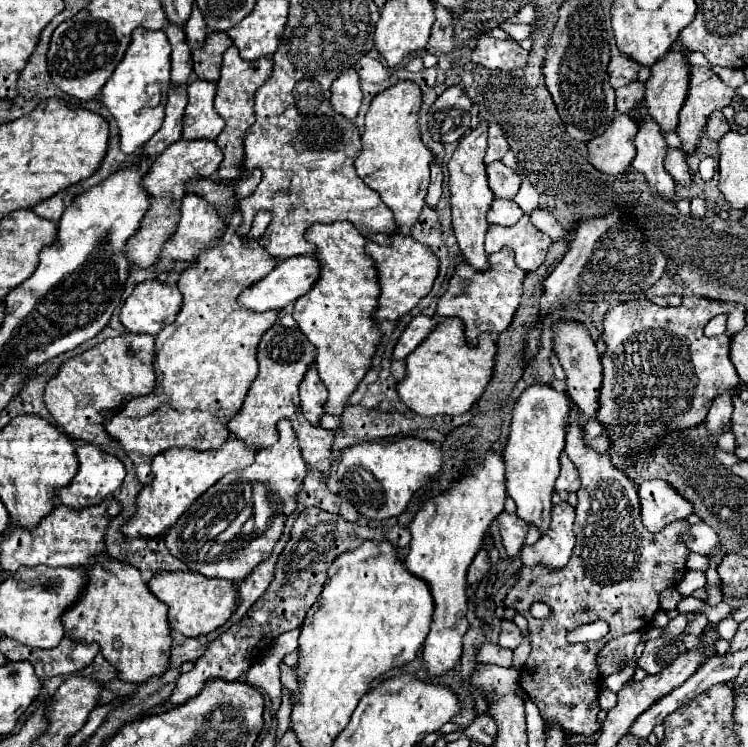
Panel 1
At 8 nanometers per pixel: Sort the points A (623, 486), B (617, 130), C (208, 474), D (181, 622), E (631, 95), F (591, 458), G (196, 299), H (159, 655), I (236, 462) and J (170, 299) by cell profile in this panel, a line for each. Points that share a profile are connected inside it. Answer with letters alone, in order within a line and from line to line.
A F
B
C I
D
E
G
H
J

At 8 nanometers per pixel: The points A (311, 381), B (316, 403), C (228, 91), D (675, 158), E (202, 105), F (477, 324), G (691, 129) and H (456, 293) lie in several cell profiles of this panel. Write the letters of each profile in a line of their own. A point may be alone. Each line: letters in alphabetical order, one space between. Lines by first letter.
A B
C
D
E
F H
G

